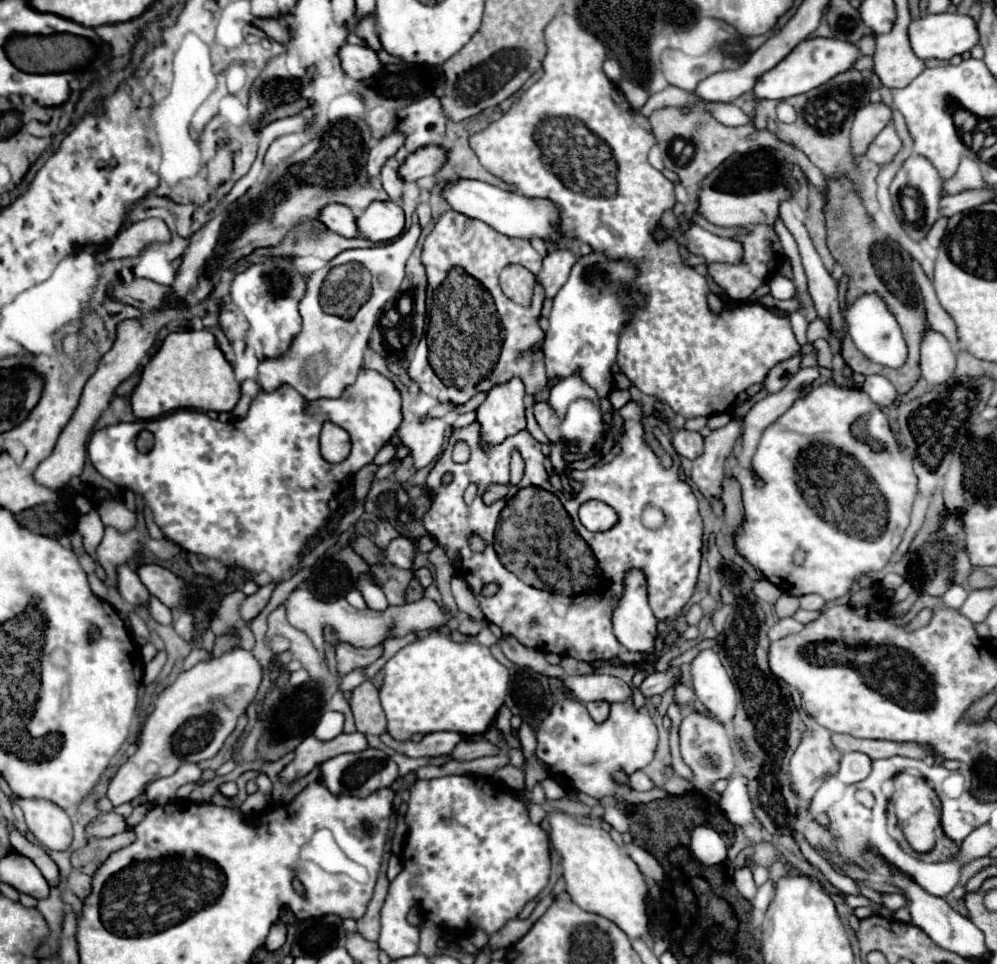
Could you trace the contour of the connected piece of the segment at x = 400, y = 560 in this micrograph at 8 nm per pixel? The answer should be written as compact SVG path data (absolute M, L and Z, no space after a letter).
M407 536L395 538L385 550L387 564L393 564L397 568L411 568L413 558L415 558L415 544Z

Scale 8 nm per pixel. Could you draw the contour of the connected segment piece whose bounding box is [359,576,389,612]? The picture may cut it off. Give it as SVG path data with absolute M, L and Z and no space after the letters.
M365 576L359 578L359 590L361 590L361 594L363 594L363 598L371 610L383 612L389 606L383 590L379 586L375 586L369 578L365 578Z

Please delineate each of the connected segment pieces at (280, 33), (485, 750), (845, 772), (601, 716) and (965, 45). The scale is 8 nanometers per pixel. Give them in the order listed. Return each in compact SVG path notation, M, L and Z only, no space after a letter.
M259 18L255 20L255 24L273 40L277 40L279 44L287 44L291 40L291 34L289 30L279 22L279 20L273 20L273 18Z
M481 738L481 740L463 740L463 742L459 742L455 746L451 758L453 760L475 760L475 758L483 758L483 756L495 756L499 752L501 752L499 746L495 746L487 738Z
M847 752L841 758L841 766L839 766L839 780L843 780L845 784L855 784L861 782L869 776L871 772L871 758L865 756L863 752Z
M589 702L589 704L585 704L585 706L587 706L587 710L589 710L589 716L591 716L597 724L601 724L601 722L607 720L607 716L609 716L609 704L607 704L607 702Z
M941 12L941 14L927 14L913 20L909 26L909 40L911 40L913 52L923 60L929 60L929 58L951 60L955 54L965 54L973 46L977 46L979 32L971 16L959 14L959 12Z

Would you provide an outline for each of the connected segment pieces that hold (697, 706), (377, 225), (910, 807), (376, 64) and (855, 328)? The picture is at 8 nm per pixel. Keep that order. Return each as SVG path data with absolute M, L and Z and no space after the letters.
M677 684L677 686L675 686L675 700L677 700L677 704L687 704L687 706L691 706L691 708L697 710L697 712L709 714L709 710L707 710L701 702L697 702L695 692L693 692L693 688L689 688L689 686Z
M373 202L357 218L359 234L373 242L385 242L397 238L405 228L405 214L395 202Z
M903 772L895 778L895 792L891 796L891 804L895 806L897 826L905 834L909 846L915 852L921 852L921 854L929 852L935 846L935 830L941 824L939 822L941 820L941 804L939 804L939 798L937 798L935 790L925 786L923 778L915 778L915 776Z
M345 44L339 50L339 58L345 74L355 80L367 80L369 76L373 76L373 72L381 72L383 68L377 52L367 46Z
M877 292L861 294L851 306L845 308L843 316L845 316L847 332L849 332L851 340L853 340L853 344L857 346L857 350L865 358L873 360L875 364L887 366L887 368L901 368L901 364L905 364L907 344L903 340L901 328L897 324L897 318L893 316L893 312L885 304L885 300L881 300L881 296L877 296Z

